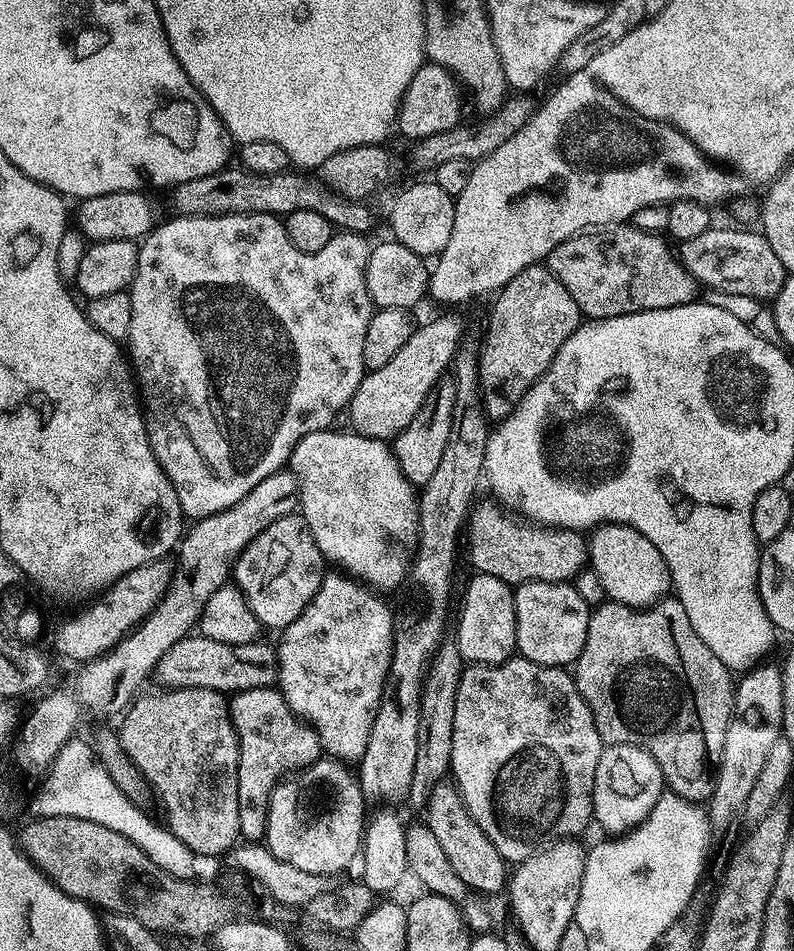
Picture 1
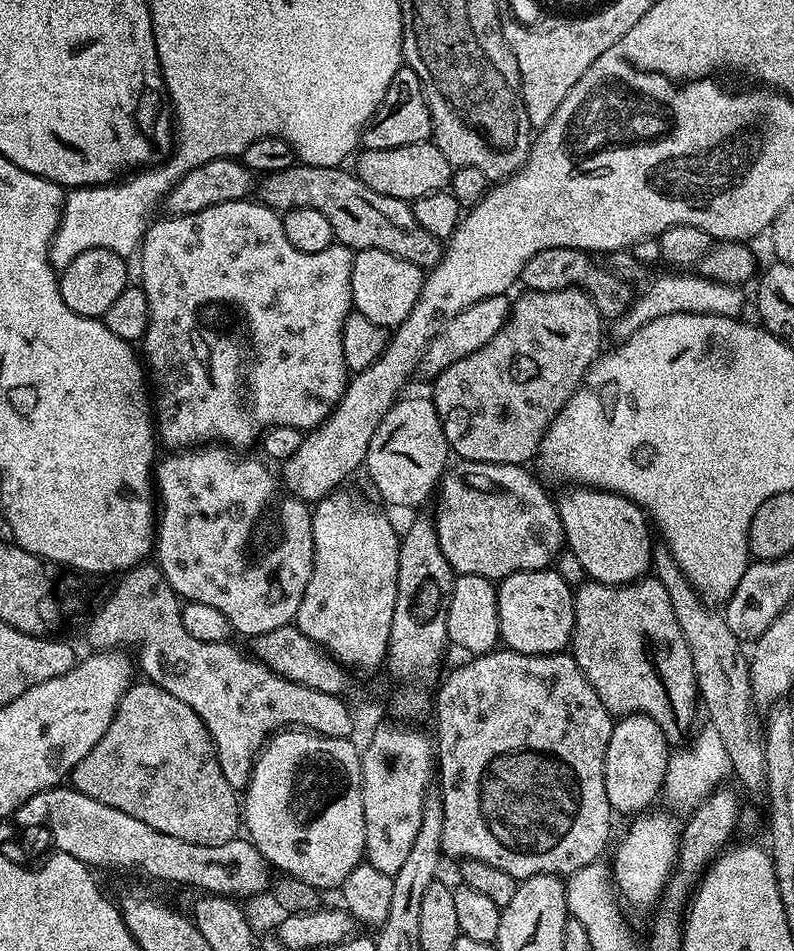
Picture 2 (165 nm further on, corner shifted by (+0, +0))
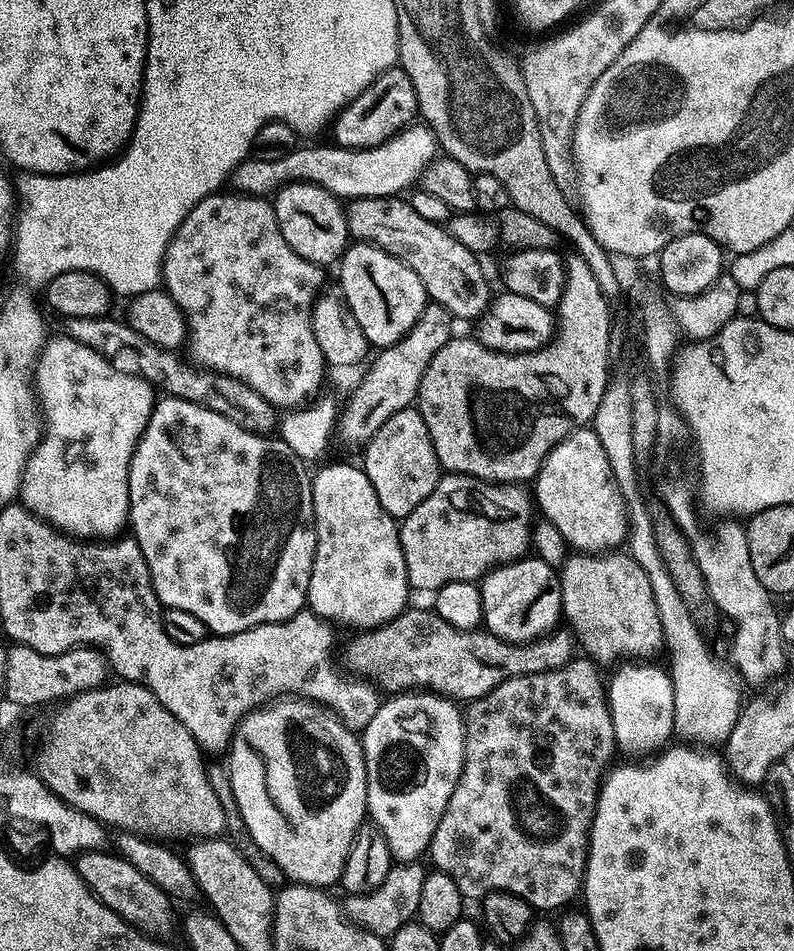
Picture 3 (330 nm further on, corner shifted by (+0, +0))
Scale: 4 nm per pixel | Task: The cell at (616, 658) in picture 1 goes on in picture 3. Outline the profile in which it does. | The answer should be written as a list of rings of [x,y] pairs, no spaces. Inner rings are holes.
[[[620,550],[607,554],[572,554],[559,569],[560,593],[562,594],[562,616],[570,629],[575,643],[584,647],[583,655],[597,665],[615,665],[617,662],[632,662],[652,658],[656,651],[664,648],[662,622],[654,602],[650,580],[638,562]]]

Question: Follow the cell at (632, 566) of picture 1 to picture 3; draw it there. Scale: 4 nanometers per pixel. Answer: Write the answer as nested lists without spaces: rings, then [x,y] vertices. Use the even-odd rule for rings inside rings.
[[[591,427],[577,428],[575,432],[552,447],[550,454],[544,459],[543,466],[540,467],[534,487],[536,487],[534,500],[539,511],[540,508],[544,511],[541,512],[543,519],[558,526],[558,531],[562,534],[562,538],[566,538],[569,549],[580,554],[607,554],[619,549],[627,541],[629,526],[627,502],[624,501],[618,482],[615,481],[602,442]]]

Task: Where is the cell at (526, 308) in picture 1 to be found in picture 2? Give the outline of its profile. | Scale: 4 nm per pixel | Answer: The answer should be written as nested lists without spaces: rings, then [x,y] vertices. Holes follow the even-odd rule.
[[[573,286],[557,292],[525,291],[523,295],[517,304],[515,301],[511,305],[508,321],[486,346],[474,350],[474,354],[466,354],[466,358],[454,362],[435,377],[430,399],[440,415],[449,449],[455,455],[457,452],[461,461],[527,465],[527,460],[541,451],[544,435],[562,406],[579,390],[588,369],[601,355],[602,317],[587,292]]]

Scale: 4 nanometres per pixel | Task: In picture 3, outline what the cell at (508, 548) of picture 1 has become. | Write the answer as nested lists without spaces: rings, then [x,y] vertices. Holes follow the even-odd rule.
[[[463,474],[441,475],[432,493],[418,506],[414,506],[414,510],[410,510],[408,516],[403,517],[399,521],[402,554],[406,558],[406,574],[408,575],[409,585],[415,591],[417,588],[420,592],[432,594],[435,593],[437,588],[446,586],[450,582],[462,582],[463,580],[479,581],[484,573],[491,572],[493,568],[499,568],[502,564],[511,564],[512,561],[521,559],[529,551],[532,542],[532,526],[534,523],[534,515],[532,516],[532,508],[534,512],[533,497],[529,493],[527,496],[522,489],[523,487],[520,484],[494,484],[487,480],[480,480],[476,476],[466,476]]]

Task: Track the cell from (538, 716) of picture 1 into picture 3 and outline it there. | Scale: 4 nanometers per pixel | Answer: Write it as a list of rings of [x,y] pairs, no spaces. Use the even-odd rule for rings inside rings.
[[[573,658],[554,670],[546,670],[538,674],[512,676],[494,690],[471,701],[463,713],[464,720],[464,769],[454,786],[454,794],[450,794],[450,802],[446,802],[446,810],[442,814],[442,822],[438,822],[438,830],[434,830],[430,857],[437,869],[446,873],[458,886],[465,898],[482,898],[488,892],[512,892],[520,896],[533,909],[563,909],[572,899],[577,899],[584,883],[584,865],[588,862],[588,837],[592,830],[592,819],[596,813],[596,799],[600,793],[600,785],[613,763],[612,752],[617,751],[614,738],[614,722],[608,709],[606,684],[600,681],[601,669],[587,658]]]

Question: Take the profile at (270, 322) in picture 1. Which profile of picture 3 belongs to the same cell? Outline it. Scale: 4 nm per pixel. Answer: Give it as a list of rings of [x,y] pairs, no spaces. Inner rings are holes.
[[[213,194],[202,202],[198,202],[198,206],[194,206],[194,210],[190,210],[188,217],[178,226],[178,230],[172,236],[172,240],[164,252],[162,284],[172,301],[179,306],[180,313],[184,315],[186,340],[189,345],[192,343],[193,358],[191,357],[191,359],[197,365],[214,372],[225,372],[227,376],[238,378],[243,384],[250,386],[258,394],[262,394],[262,398],[266,398],[266,402],[273,404],[277,410],[295,410],[316,398],[311,398],[311,396],[318,395],[320,387],[324,384],[324,372],[326,373],[324,355],[312,329],[312,308],[316,304],[316,297],[325,287],[324,276],[320,273],[323,271],[321,265],[311,264],[306,258],[294,254],[294,250],[290,250],[286,238],[282,238],[282,230],[278,230],[275,207],[267,199],[243,194],[224,195]]]

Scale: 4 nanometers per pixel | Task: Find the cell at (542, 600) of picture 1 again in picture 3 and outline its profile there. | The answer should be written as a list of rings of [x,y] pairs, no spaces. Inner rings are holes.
[[[521,558],[484,573],[479,581],[483,627],[512,644],[527,644],[548,635],[562,620],[562,594],[557,569],[535,558]]]

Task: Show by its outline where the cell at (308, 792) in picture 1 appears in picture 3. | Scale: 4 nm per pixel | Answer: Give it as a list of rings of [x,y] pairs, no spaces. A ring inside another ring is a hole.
[[[280,698],[263,708],[258,708],[240,721],[232,736],[231,745],[226,753],[226,767],[230,782],[233,784],[234,798],[238,809],[246,822],[246,830],[254,838],[254,842],[284,871],[289,881],[298,884],[310,884],[313,888],[327,889],[328,884],[335,885],[339,881],[342,870],[346,866],[346,858],[350,854],[350,846],[354,842],[356,832],[365,823],[368,816],[368,783],[366,782],[366,762],[361,737],[347,728],[338,717],[332,715],[327,708],[315,704],[313,700],[299,698]]]

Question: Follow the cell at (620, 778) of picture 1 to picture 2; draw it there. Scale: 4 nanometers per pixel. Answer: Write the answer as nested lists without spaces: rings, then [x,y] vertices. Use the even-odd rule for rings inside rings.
[[[633,712],[630,716],[619,717],[613,723],[604,763],[606,798],[613,813],[640,814],[655,805],[652,803],[655,802],[656,795],[661,795],[664,786],[669,755],[670,741],[665,738],[654,718]]]

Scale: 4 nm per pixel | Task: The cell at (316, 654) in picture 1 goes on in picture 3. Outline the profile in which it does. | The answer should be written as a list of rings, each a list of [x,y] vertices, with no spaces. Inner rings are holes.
[[[328,464],[312,476],[312,505],[316,519],[316,553],[310,574],[307,607],[333,625],[349,624],[352,630],[379,628],[409,607],[410,585],[406,558],[402,554],[397,517],[386,514],[374,494],[374,486],[363,467],[352,464]]]

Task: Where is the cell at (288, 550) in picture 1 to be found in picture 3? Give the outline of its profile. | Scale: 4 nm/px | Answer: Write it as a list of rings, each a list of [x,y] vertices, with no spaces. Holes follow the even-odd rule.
[[[165,395],[163,399],[157,399],[152,405],[150,420],[140,436],[140,441],[136,444],[128,471],[130,532],[132,528],[131,535],[142,550],[142,558],[146,558],[152,588],[161,605],[164,608],[186,610],[186,614],[194,614],[194,618],[202,618],[202,622],[213,636],[229,636],[259,624],[289,620],[305,607],[316,553],[312,476],[304,469],[307,468],[305,461],[301,460],[298,454],[294,454],[294,450],[290,450],[290,446],[286,446],[284,440],[272,436],[259,436],[250,430],[242,430],[238,422],[230,422],[230,418],[205,408],[202,404],[186,402],[177,396]]]

